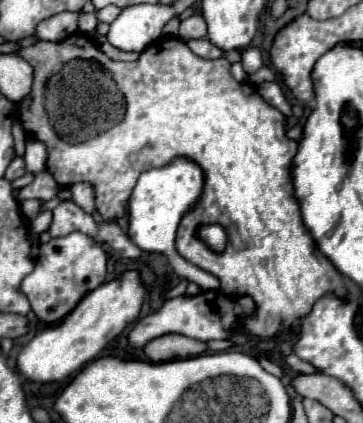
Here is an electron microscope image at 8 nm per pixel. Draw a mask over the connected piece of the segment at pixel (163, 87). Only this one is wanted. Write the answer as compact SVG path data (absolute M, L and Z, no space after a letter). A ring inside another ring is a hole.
M83 32L71 34L61 42L39 42L31 48L21 48L19 56L35 68L33 90L17 104L19 110L29 110L29 114L19 114L23 128L47 144L47 170L53 174L57 184L93 184L95 210L105 222L115 222L125 216L129 196L141 172L161 168L175 158L189 158L199 164L205 184L199 202L179 224L177 252L191 264L217 276L225 294L249 294L255 300L257 314L245 320L245 334L261 338L271 338L277 332L299 334L303 318L311 312L319 298L327 292L343 300L347 298L343 276L319 252L317 244L303 228L289 176L297 142L289 140L285 134L285 116L275 106L267 104L255 88L251 90L249 82L237 82L231 76L231 62L227 58L199 58L183 40L165 36L143 50L135 62L115 62L107 58ZM205 222L225 226L229 238L225 254L213 254L195 236L195 226Z

